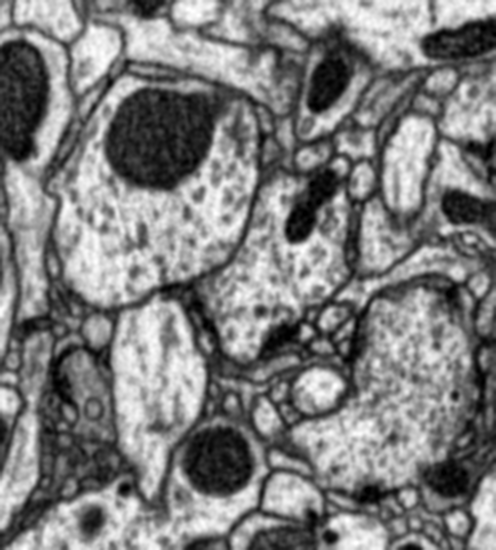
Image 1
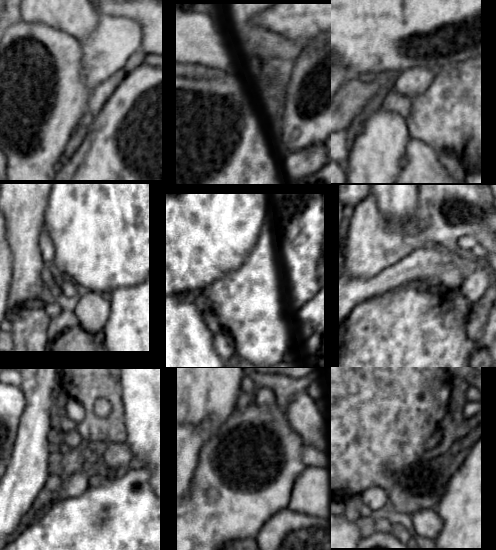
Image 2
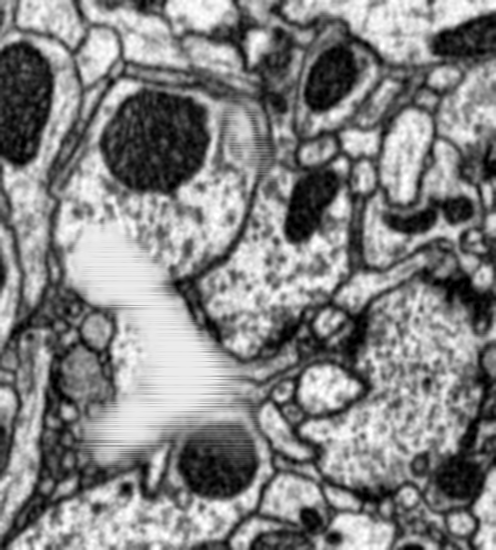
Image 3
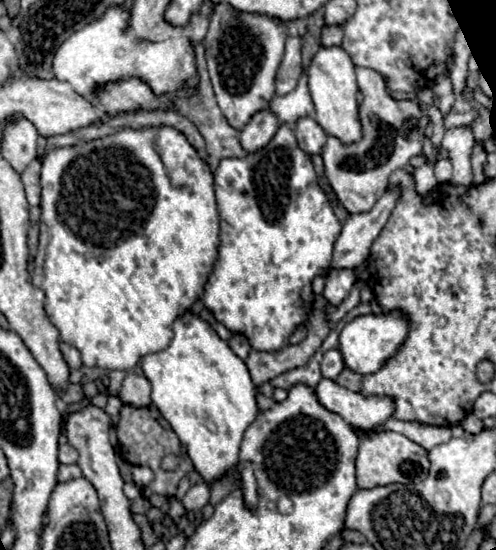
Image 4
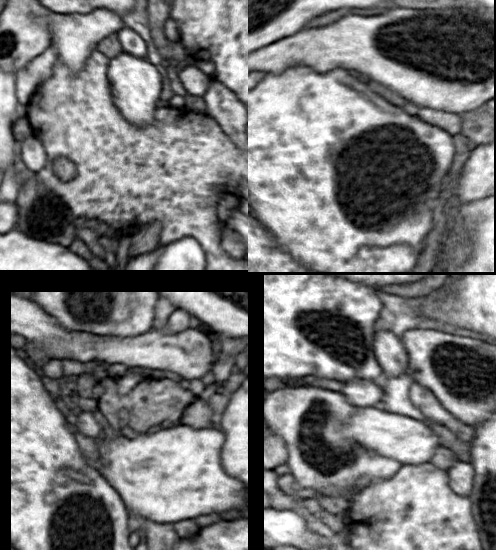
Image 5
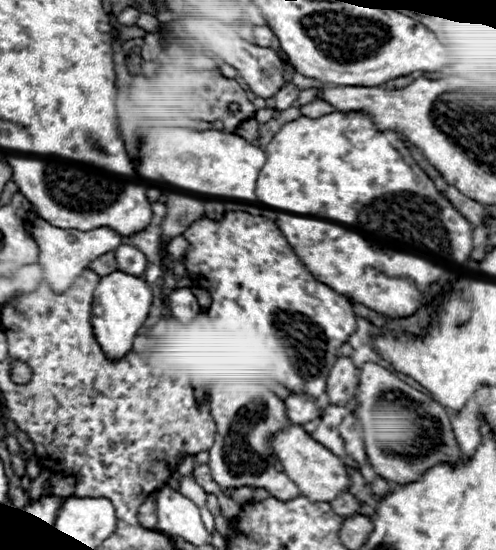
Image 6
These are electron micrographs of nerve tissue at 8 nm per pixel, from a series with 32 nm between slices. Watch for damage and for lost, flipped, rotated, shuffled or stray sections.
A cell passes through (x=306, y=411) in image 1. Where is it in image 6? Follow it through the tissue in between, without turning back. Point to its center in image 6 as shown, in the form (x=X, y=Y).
(x=121, y=306)

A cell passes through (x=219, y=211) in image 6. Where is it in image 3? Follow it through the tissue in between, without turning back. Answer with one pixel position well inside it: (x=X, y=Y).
(x=209, y=335)

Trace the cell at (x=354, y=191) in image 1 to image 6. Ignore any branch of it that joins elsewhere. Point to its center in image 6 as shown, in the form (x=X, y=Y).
(x=299, y=409)

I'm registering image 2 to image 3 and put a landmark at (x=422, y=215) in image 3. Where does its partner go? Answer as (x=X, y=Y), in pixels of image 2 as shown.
(x=418, y=219)

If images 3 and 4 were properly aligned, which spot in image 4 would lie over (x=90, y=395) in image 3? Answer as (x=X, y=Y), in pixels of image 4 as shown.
(x=157, y=451)

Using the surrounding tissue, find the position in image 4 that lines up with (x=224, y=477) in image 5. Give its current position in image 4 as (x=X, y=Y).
(x=177, y=335)

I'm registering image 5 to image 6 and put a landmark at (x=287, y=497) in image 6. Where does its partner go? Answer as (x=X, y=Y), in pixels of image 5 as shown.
(x=392, y=471)

